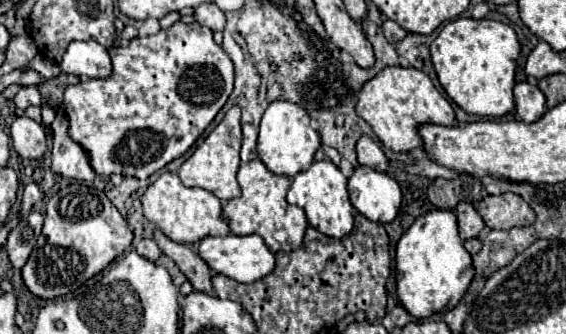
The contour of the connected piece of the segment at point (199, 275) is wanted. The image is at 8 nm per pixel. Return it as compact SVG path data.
M155 229L153 239L157 241L159 249L177 263L177 267L185 273L185 277L191 281L191 285L193 285L197 291L203 291L203 293L211 293L211 291L213 291L209 265L201 259L199 253L191 251L187 245L181 245L181 243L171 241L171 239L165 237L159 229Z

